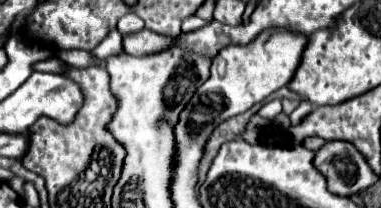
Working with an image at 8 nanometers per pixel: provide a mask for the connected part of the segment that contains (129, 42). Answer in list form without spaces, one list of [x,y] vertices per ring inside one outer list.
[[[147,28],[123,36],[123,50],[133,56],[143,56],[143,54],[155,54],[165,48],[169,48],[173,40],[169,36],[161,36],[155,32],[149,32]]]

